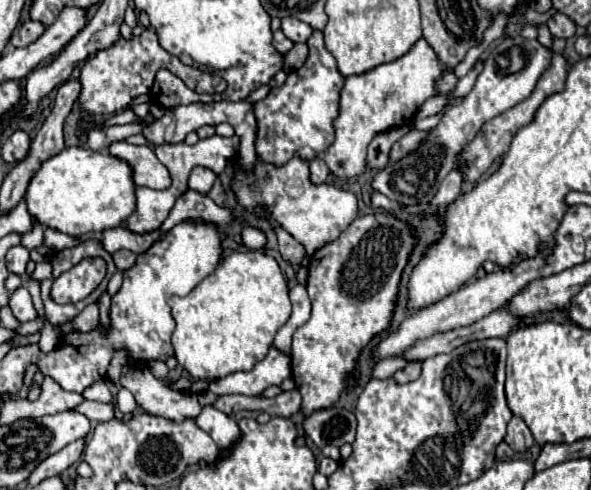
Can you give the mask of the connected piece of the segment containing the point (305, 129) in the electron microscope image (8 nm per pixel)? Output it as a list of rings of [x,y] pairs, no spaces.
[[[315,30],[309,44],[309,58],[299,70],[291,70],[285,84],[273,88],[267,98],[253,104],[257,130],[255,130],[255,152],[263,162],[283,166],[291,158],[305,162],[317,158],[329,148],[335,138],[333,122],[339,116],[339,92],[345,78],[337,70],[337,62],[323,44],[323,32]]]

